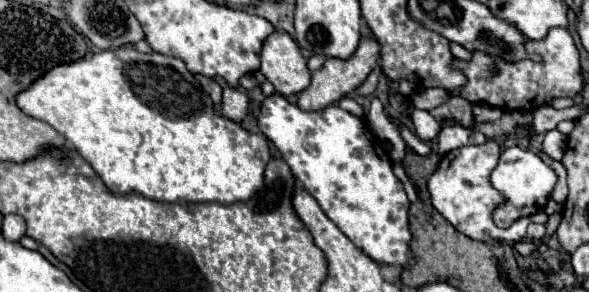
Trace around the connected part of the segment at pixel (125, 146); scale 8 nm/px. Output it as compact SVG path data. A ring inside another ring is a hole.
M135 48L105 50L83 60L57 66L17 96L17 106L53 126L117 194L141 194L159 202L233 204L251 200L269 162L269 144L261 134L251 134L241 124L215 112L209 94L185 68L181 58L141 54Z

